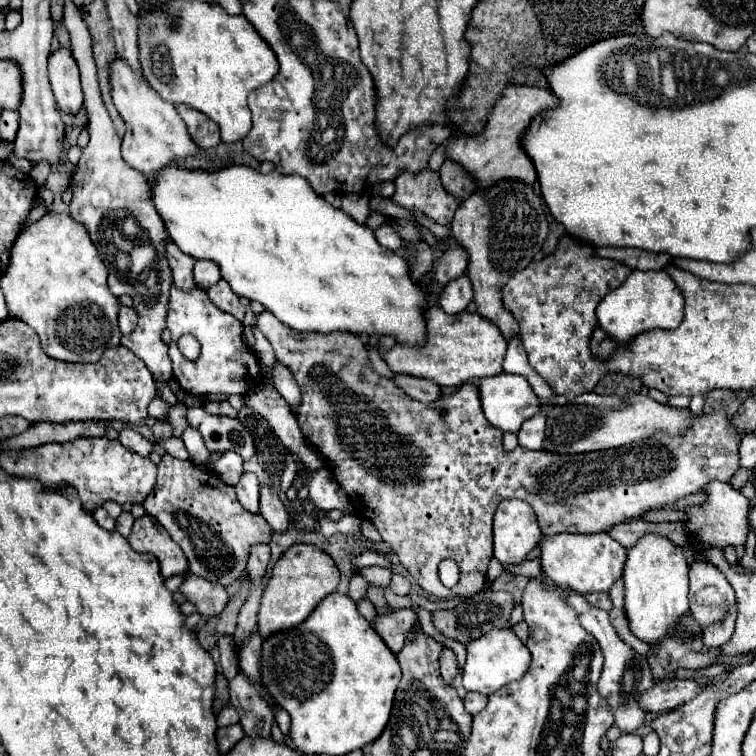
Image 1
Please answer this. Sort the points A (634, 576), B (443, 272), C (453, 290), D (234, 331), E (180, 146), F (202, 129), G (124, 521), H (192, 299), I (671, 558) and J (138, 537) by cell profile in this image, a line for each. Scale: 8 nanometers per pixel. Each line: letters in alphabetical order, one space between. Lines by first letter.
A I
B
C
D H
E
F
G
J

